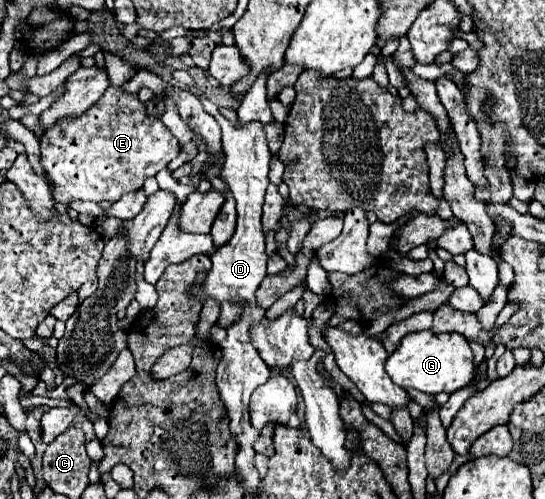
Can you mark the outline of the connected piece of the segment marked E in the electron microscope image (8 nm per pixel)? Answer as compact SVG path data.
M108 88L104 96L84 112L84 116L76 120L64 120L60 128L50 128L44 132L40 138L40 152L40 164L46 178L50 180L52 200L70 206L74 200L116 202L122 194L140 190L146 178L156 176L170 160L180 154L180 146L172 132L158 118L146 116L146 104L140 102L136 94L126 94L120 88Z

